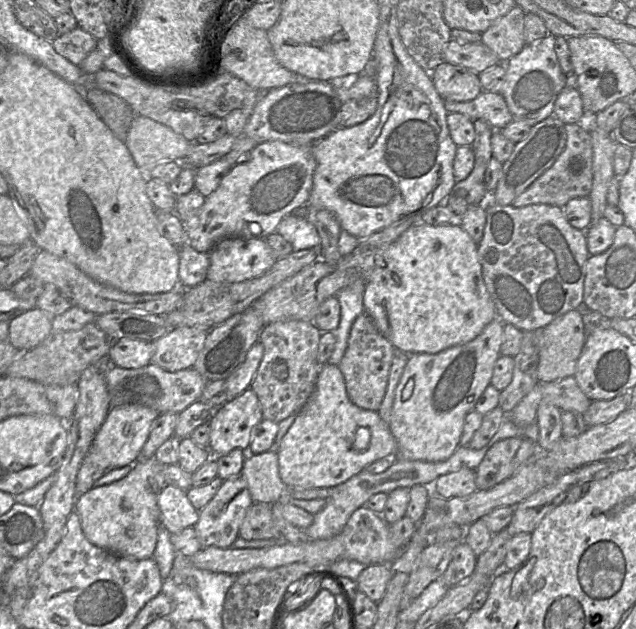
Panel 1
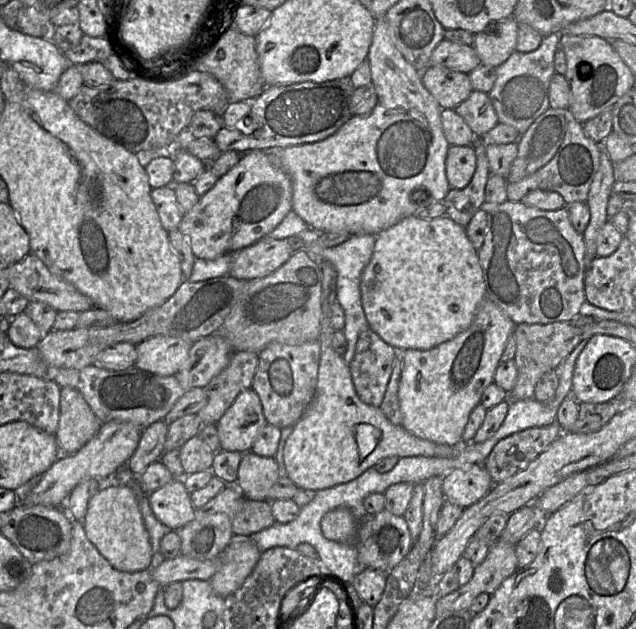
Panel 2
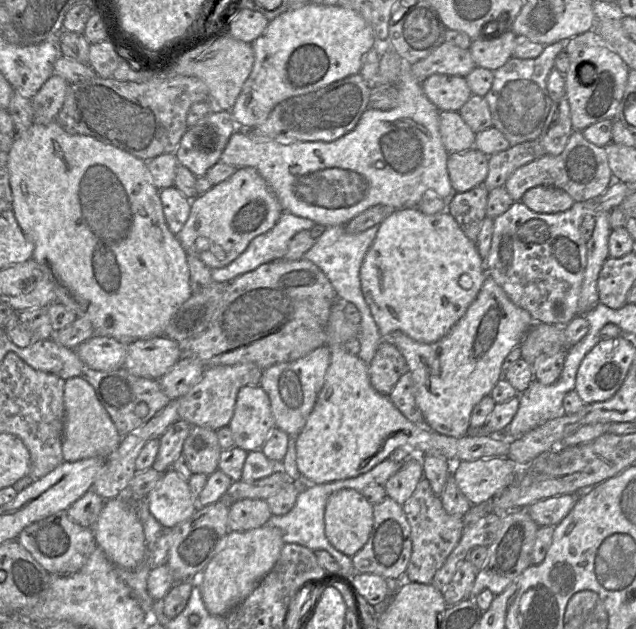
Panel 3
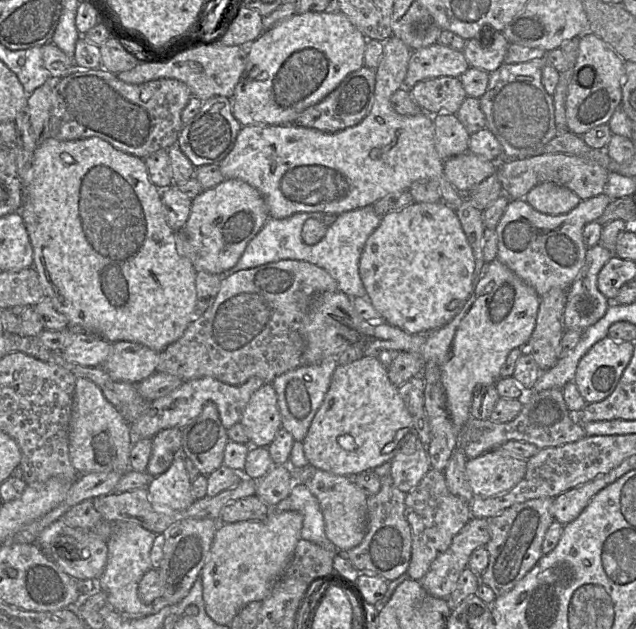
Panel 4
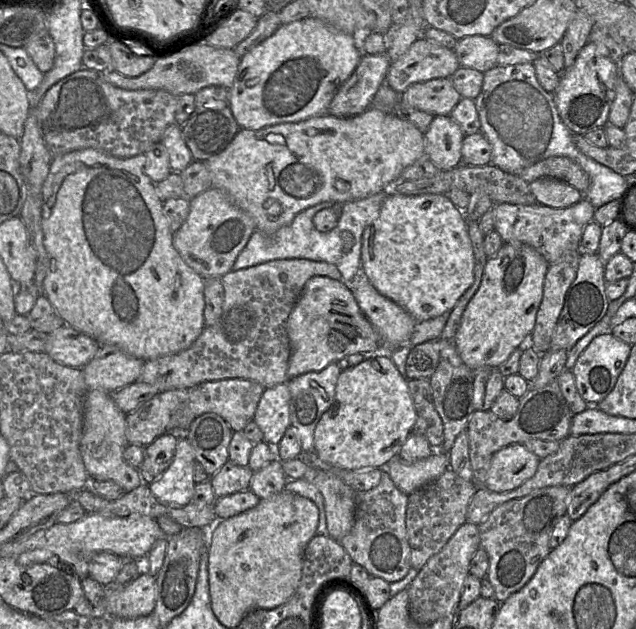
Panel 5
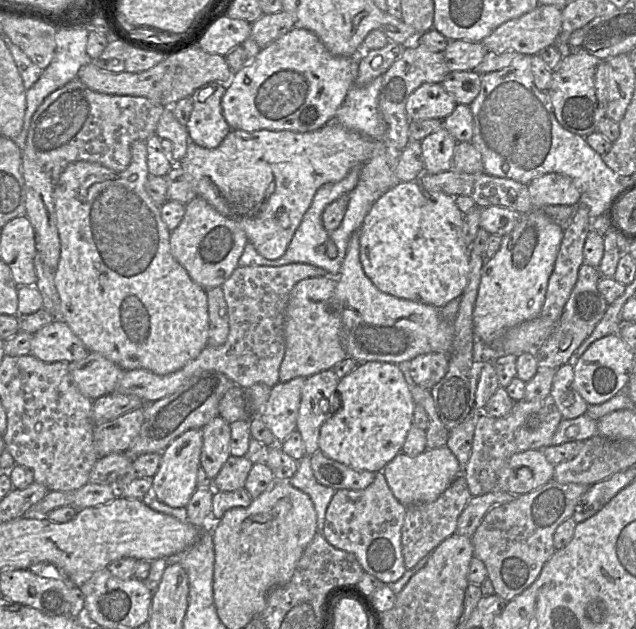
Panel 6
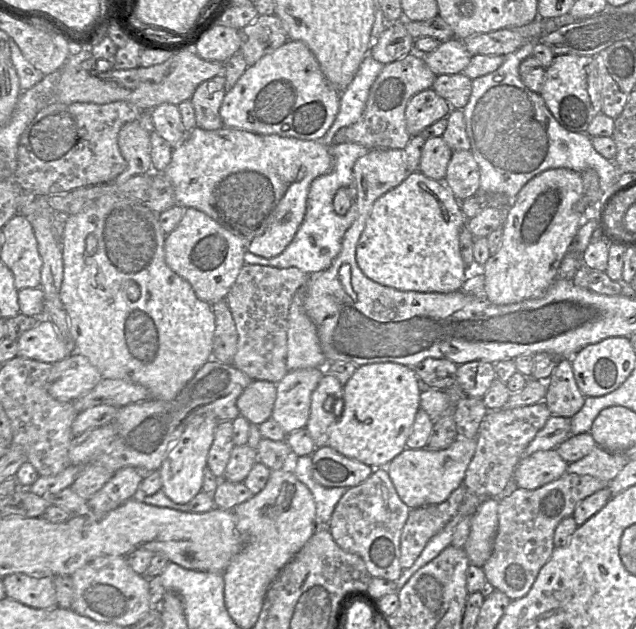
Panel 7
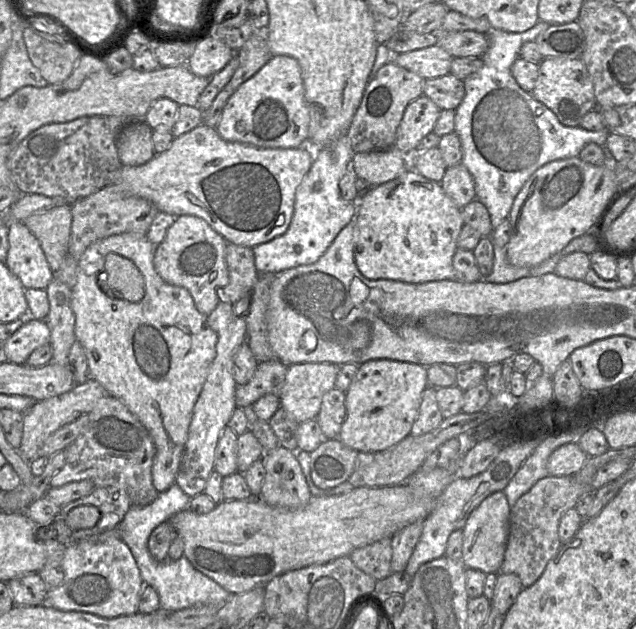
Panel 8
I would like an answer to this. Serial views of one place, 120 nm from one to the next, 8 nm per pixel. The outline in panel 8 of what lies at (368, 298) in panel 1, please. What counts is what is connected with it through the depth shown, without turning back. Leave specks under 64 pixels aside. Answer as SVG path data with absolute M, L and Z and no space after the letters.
M408 169L396 179L372 187L357 201L355 263L360 273L370 280L395 280L419 284L441 280L456 280L453 257L457 240L464 226L462 208L445 193L441 184Z

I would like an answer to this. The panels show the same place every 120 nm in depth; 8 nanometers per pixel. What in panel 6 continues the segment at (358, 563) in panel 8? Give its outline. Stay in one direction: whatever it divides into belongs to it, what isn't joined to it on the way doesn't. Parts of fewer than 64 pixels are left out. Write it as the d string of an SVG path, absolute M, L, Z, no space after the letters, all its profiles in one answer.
M379 471L375 473L373 483L363 490L336 491L326 512L322 534L332 546L353 554L364 572L389 585L397 582L407 570L402 553L402 527L406 510L407 507L398 501L390 489L383 471Z

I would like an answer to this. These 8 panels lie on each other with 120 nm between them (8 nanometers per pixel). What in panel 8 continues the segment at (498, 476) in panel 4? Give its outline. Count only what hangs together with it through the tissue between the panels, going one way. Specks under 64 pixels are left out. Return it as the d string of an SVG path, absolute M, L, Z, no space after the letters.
M568 443L557 448L548 458L548 476L575 475L583 468L588 455L577 443Z

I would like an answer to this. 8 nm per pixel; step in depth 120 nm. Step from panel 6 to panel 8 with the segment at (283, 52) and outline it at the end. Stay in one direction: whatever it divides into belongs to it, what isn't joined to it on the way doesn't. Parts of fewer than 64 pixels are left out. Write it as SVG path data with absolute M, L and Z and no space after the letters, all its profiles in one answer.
M286 55L273 56L256 74L254 74L251 78L242 83L230 96L223 109L220 121L216 126L216 130L219 133L219 135L227 141L249 144L259 148L296 148L302 146L309 147L310 149L313 150L312 143L308 142L310 140L309 139L310 105L311 104L307 101L305 97L305 88L299 62L291 56Z

